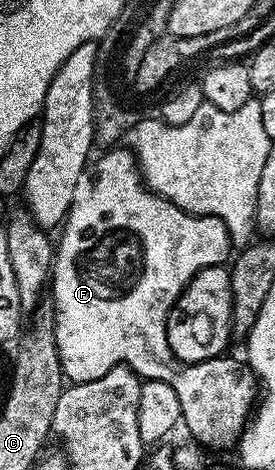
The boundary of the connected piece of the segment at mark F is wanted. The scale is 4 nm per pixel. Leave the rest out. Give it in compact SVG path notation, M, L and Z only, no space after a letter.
M108 149L100 153L100 156L98 155L84 168L82 177L78 177L78 185L74 189L74 201L59 228L60 239L58 235L54 243L50 276L50 291L52 289L50 302L56 308L56 352L60 354L60 370L64 372L65 380L72 383L85 383L86 381L94 381L110 369L123 365L131 367L141 380L160 379L164 383L175 384L177 382L178 360L168 344L168 314L171 313L177 297L188 288L188 282L198 272L207 267L221 266L229 258L228 251L233 250L232 237L220 219L190 215L180 207L173 205L169 199L163 199L162 196L148 190L144 186L144 176L140 174L140 168L133 152L127 149Z

